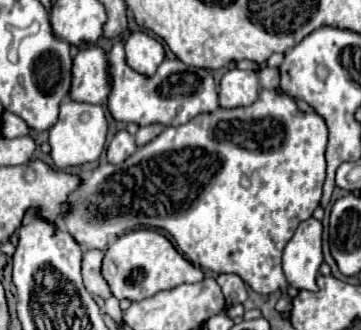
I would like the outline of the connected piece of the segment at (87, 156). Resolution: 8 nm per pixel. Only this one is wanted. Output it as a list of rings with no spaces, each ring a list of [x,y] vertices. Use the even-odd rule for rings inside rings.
[[[66,99],[60,105],[60,117],[56,125],[50,129],[50,155],[52,161],[56,163],[58,169],[82,165],[82,163],[92,163],[100,157],[104,151],[106,143],[106,133],[108,133],[108,123],[102,105],[92,105],[92,103],[78,103],[72,99]]]

